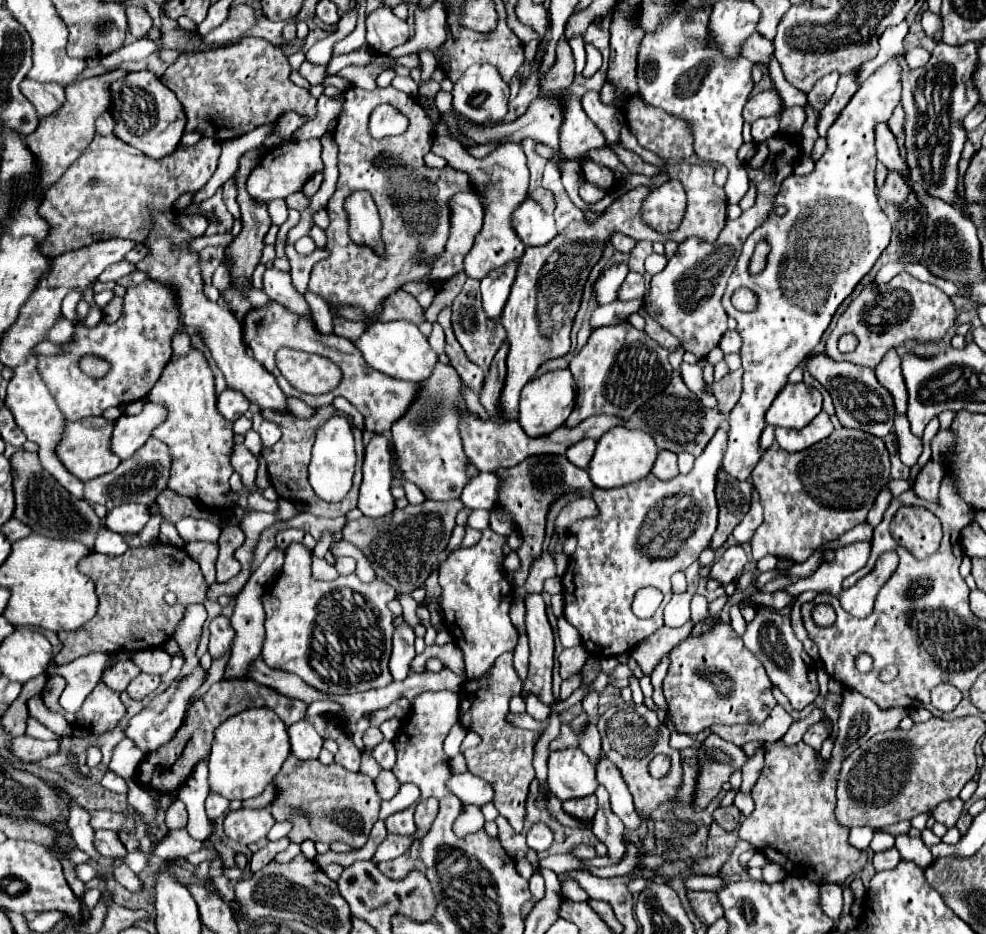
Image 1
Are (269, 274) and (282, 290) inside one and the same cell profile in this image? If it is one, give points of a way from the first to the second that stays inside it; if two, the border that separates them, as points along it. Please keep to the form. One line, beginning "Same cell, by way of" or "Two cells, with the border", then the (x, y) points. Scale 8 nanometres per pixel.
Same cell, by way of (277, 282)

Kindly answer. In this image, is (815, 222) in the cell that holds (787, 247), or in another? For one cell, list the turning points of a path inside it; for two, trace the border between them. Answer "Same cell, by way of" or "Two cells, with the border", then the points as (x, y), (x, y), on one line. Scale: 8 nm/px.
Same cell, by way of (798, 232)

